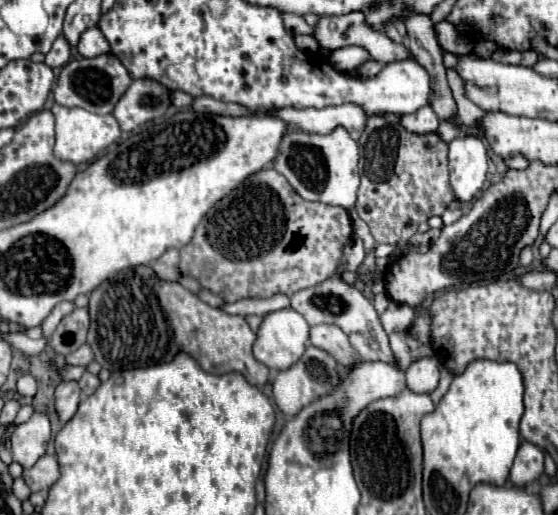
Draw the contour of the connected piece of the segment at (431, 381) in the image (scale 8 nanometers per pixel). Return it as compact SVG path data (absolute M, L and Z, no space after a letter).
M421 358L407 370L407 388L411 392L433 392L439 384L439 360L437 358Z

